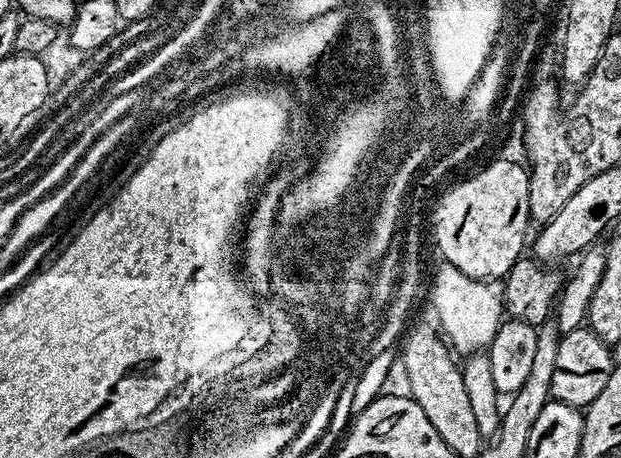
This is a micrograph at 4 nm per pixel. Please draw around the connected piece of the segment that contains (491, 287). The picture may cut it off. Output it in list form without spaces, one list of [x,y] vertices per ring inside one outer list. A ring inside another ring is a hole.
[[[445,263],[439,264],[439,266],[439,269],[434,273],[434,309],[438,312],[439,323],[442,324],[443,330],[441,329],[441,332],[444,334],[445,340],[450,343],[459,337],[462,340],[463,354],[477,354],[493,343],[497,329],[503,323],[502,285],[488,281],[477,281],[475,277],[464,275],[456,267]]]

